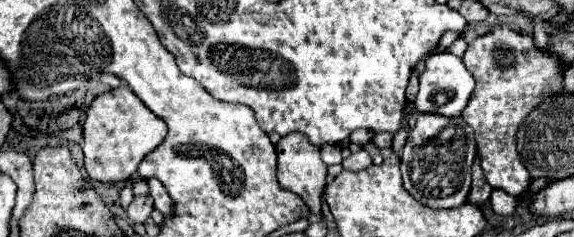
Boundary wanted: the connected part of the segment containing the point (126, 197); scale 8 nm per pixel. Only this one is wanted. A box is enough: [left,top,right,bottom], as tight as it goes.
[120,173,147,209]

